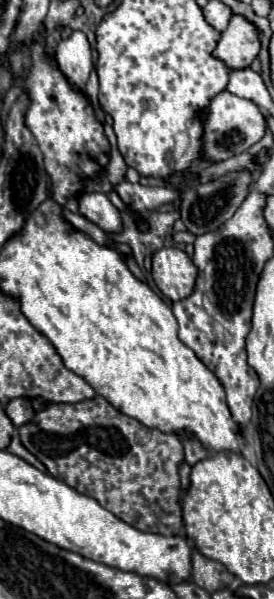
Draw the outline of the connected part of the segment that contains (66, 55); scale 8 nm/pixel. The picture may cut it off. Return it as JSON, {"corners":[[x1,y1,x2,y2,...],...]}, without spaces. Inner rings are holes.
{"corners":[[74,31,68,39,58,43,56,65,68,83,76,87,76,91,84,91,84,85,92,71,92,51,82,31]]}

